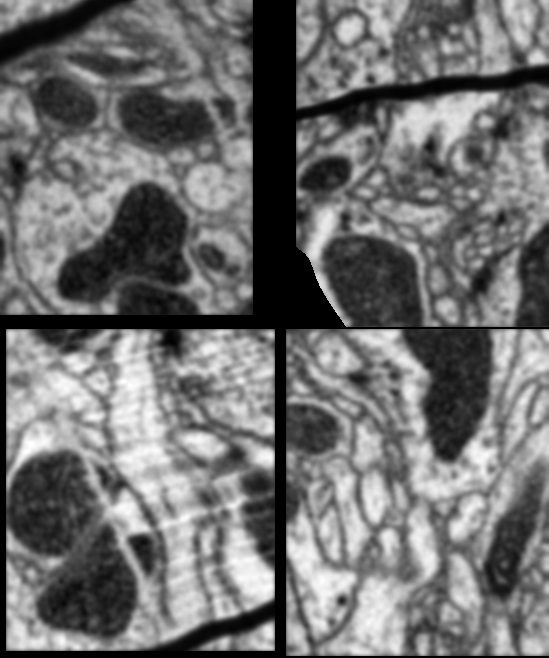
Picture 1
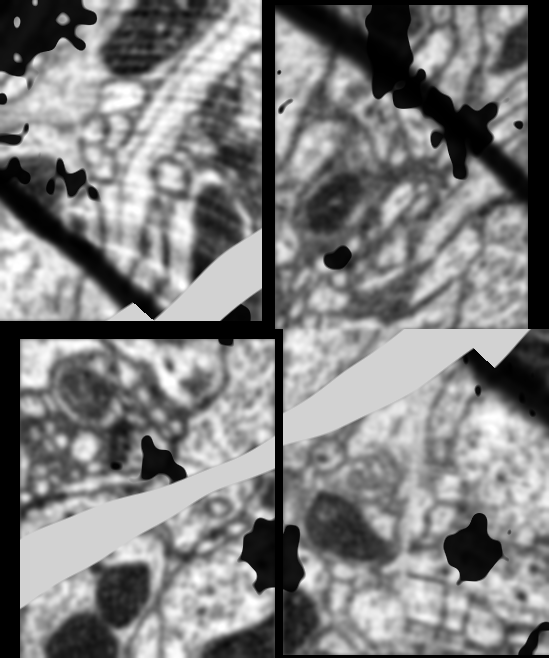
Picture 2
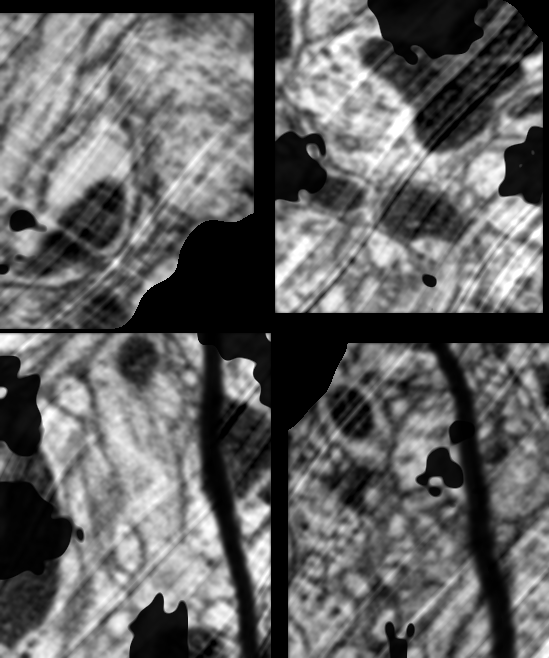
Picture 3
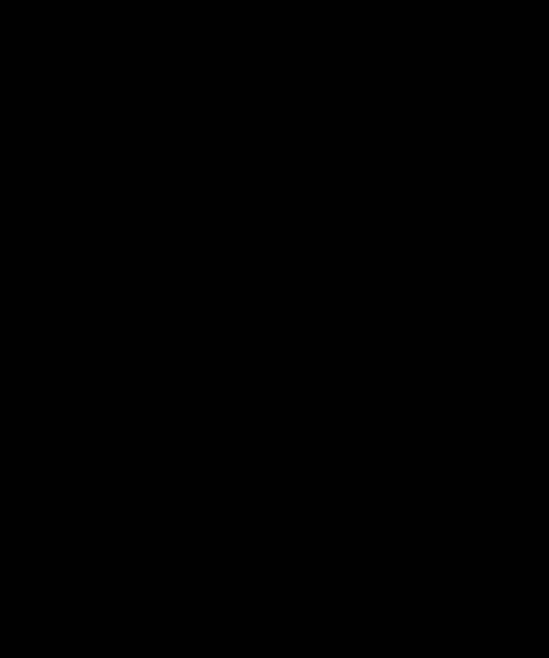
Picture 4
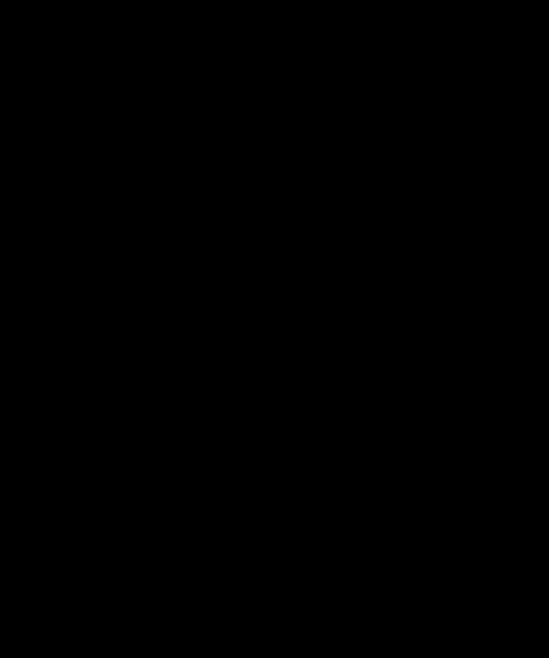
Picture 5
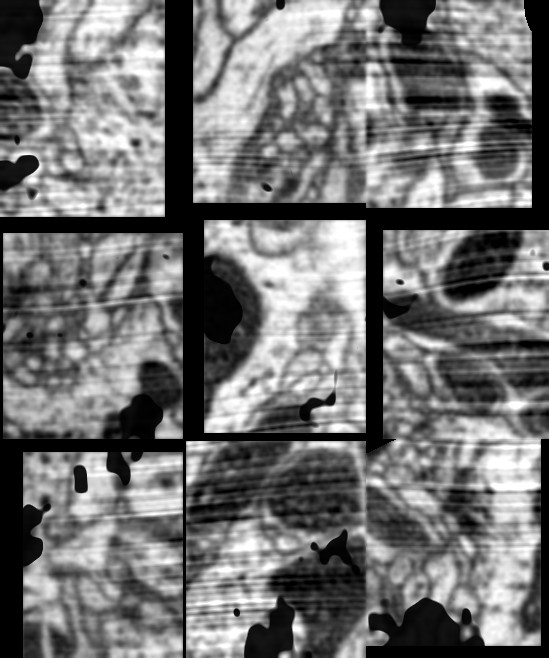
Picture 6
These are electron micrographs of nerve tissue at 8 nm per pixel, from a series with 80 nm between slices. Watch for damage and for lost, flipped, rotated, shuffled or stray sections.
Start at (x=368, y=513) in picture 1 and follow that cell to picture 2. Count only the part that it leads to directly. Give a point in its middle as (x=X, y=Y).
(x=430, y=59)

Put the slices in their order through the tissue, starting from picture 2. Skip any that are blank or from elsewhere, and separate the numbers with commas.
2, 3, 1, 6

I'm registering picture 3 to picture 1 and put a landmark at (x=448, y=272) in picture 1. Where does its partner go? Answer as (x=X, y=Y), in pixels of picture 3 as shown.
(x=464, y=347)

